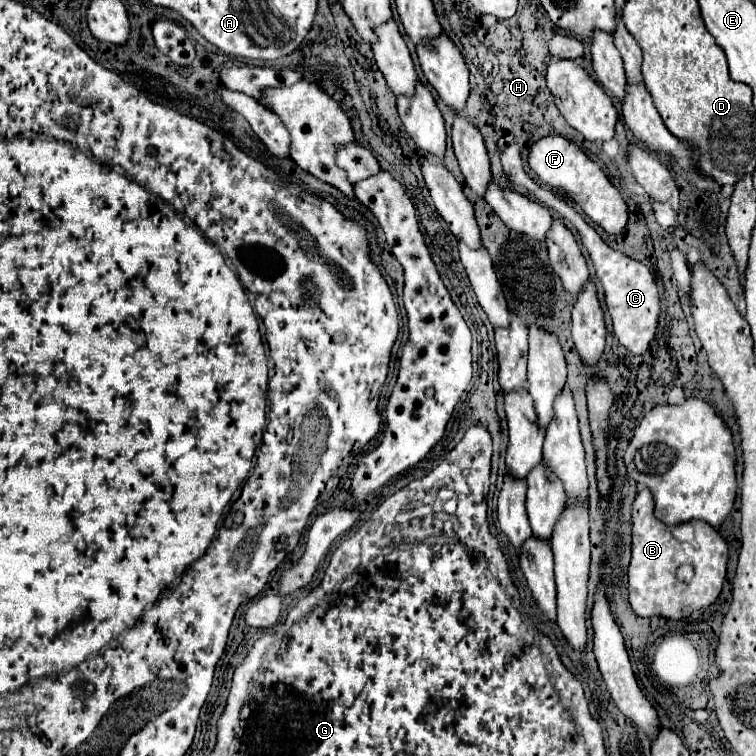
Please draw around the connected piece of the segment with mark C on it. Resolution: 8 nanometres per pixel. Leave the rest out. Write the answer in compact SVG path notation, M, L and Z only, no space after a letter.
M514 143L510 145L504 153L502 153L502 165L504 165L504 173L510 177L512 183L522 185L528 189L528 193L534 195L534 199L538 199L542 205L554 209L562 219L570 221L580 237L584 247L590 253L590 259L596 267L596 275L602 281L602 287L606 291L606 305L608 305L608 313L612 317L614 323L614 335L618 337L618 341L632 351L634 355L644 355L644 351L650 347L650 343L654 341L656 333L658 333L658 317L660 317L660 297L658 297L658 287L654 281L654 275L650 273L650 269L646 265L642 265L640 261L634 261L626 255L622 255L620 251L614 251L612 247L608 247L602 237L596 233L596 229L592 225L588 225L584 221L584 217L570 205L566 203L560 195L556 195L554 191L550 191L548 187L538 185L532 175L526 173L524 169L524 161L522 161L522 153L520 147Z

